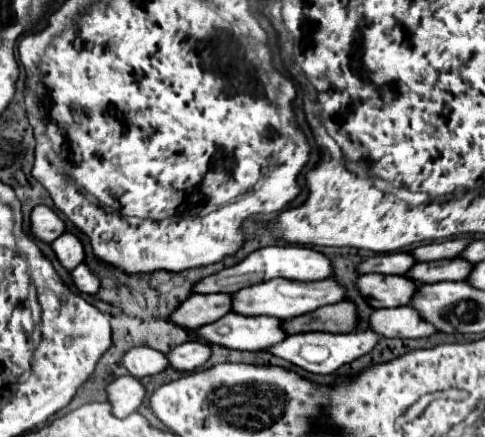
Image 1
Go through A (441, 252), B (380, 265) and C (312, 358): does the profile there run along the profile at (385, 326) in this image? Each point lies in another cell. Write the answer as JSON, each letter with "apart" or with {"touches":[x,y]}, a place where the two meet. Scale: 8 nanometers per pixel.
{"A":"apart","B":"apart","C":{"touches":[376,331]}}

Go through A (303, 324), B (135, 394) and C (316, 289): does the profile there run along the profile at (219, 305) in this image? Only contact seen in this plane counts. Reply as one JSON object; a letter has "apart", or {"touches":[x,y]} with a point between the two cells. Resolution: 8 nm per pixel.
{"A":"apart","B":"apart","C":{"touches":[231,302]}}

